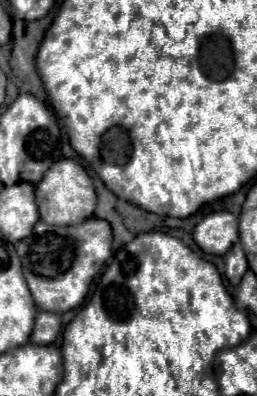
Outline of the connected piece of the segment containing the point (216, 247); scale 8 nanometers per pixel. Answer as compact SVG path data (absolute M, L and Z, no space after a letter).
M230 211L206 215L192 233L196 245L210 255L224 255L238 241L238 219Z

